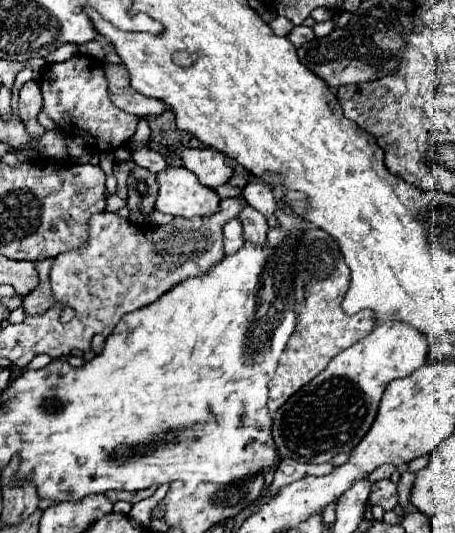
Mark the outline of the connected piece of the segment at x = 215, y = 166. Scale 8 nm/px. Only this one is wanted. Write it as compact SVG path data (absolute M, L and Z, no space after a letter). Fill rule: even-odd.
M186 148L182 152L182 164L184 164L184 168L188 168L190 172L194 172L198 176L200 184L204 184L208 188L226 184L234 172L226 164L226 156L212 148L202 148L202 150Z

